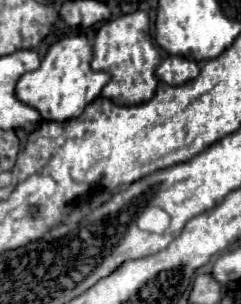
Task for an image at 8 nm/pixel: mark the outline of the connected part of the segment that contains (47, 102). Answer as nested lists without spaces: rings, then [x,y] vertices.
[[[84,35],[76,37],[64,37],[62,41],[54,43],[46,57],[42,59],[40,67],[36,71],[24,73],[16,85],[16,97],[40,111],[42,119],[46,121],[66,121],[74,119],[84,111],[84,107],[96,99],[102,91],[102,87],[110,81],[110,75],[104,71],[92,71],[90,69],[92,59],[92,47]]]

